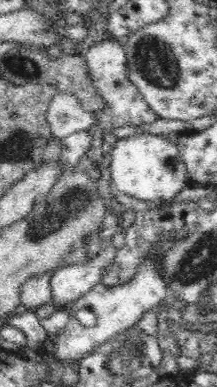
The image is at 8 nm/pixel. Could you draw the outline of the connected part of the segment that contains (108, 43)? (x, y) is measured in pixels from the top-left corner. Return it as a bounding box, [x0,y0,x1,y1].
[82,38,159,133]

